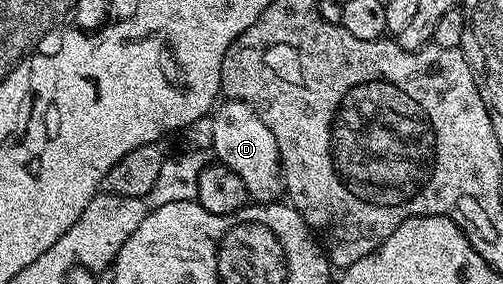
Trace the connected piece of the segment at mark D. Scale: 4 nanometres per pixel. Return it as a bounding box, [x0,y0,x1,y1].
[211,101,285,203]

